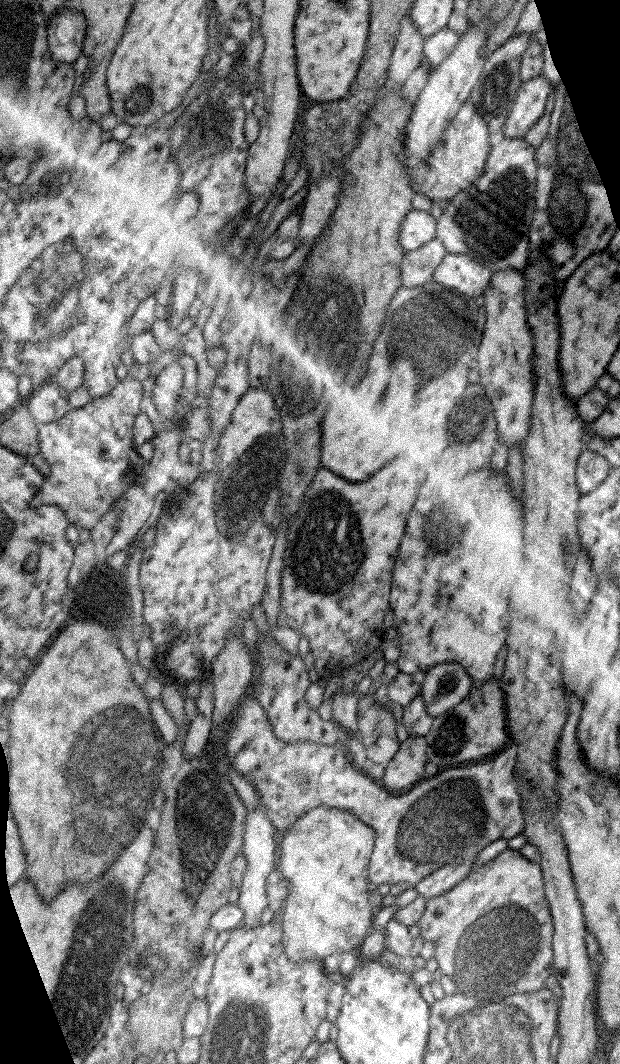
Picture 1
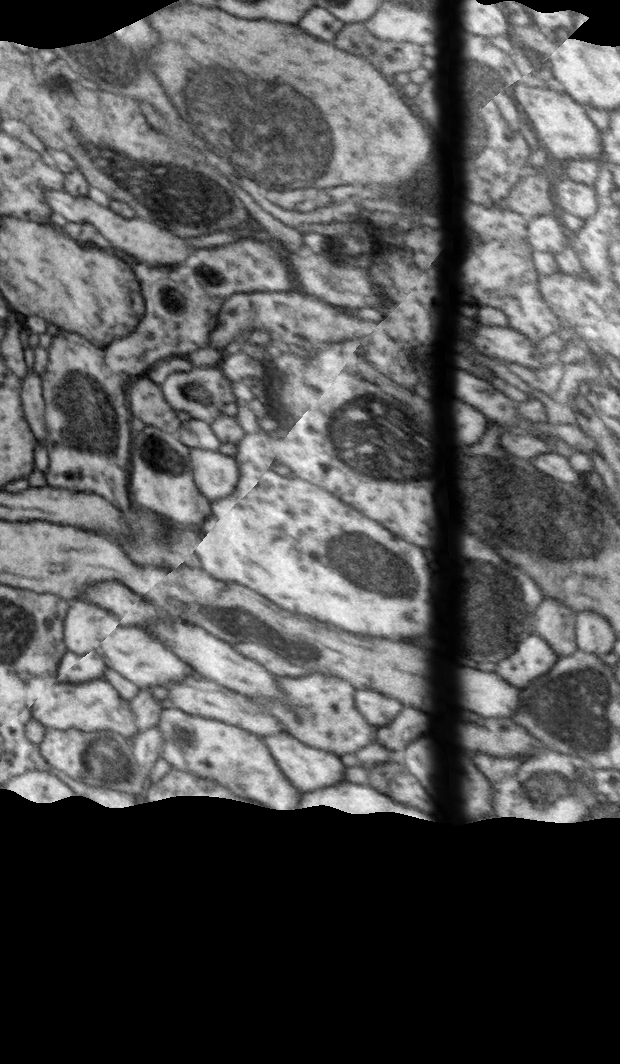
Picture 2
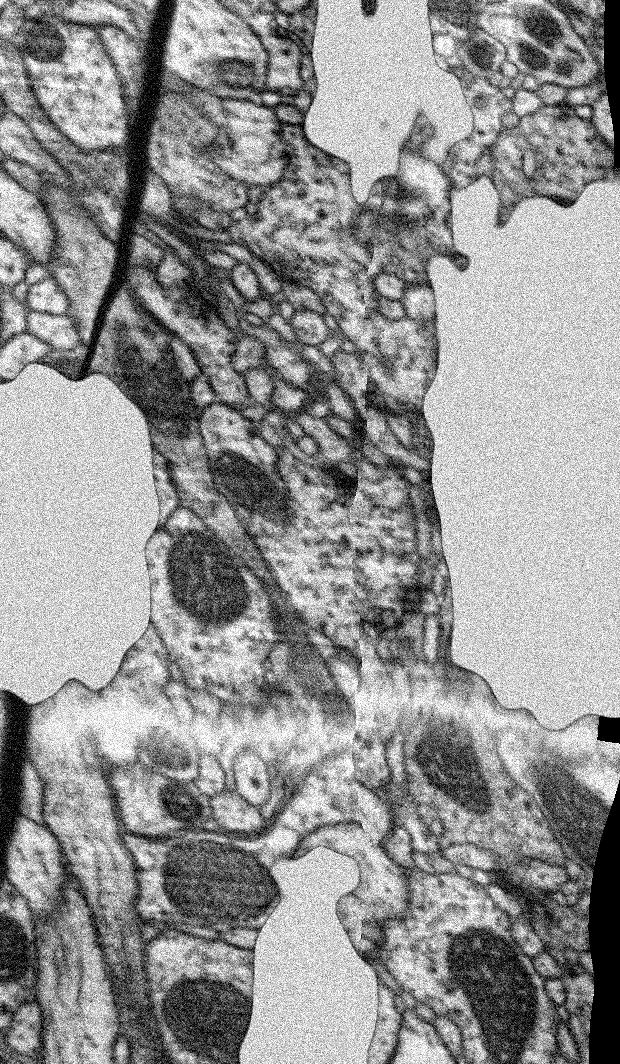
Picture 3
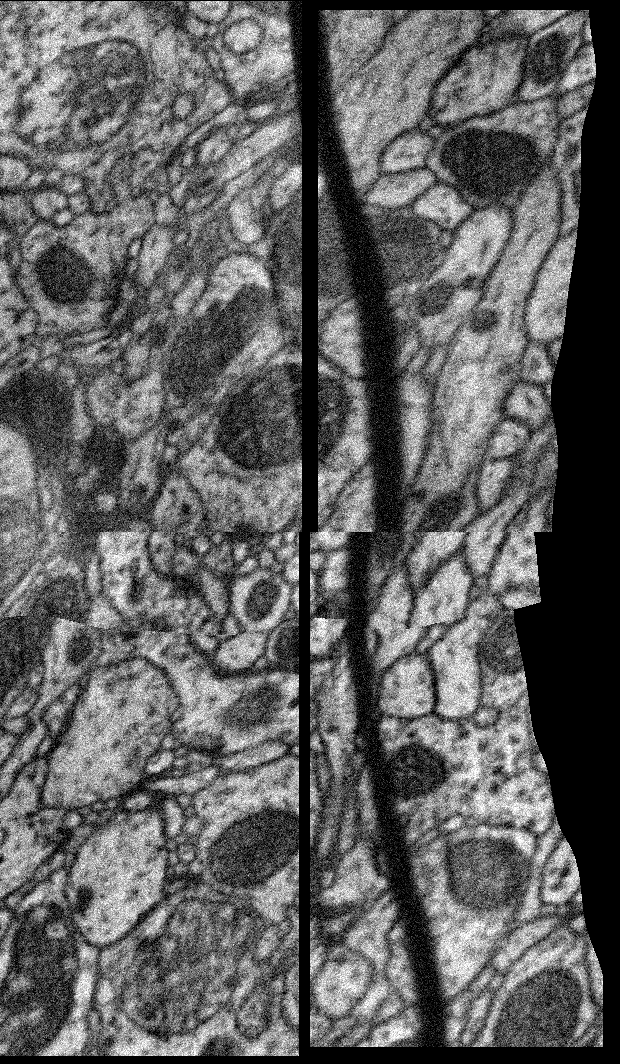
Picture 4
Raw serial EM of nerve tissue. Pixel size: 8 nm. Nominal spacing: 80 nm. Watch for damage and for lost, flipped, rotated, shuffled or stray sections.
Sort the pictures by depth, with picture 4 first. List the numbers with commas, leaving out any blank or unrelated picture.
4, 2, 1, 3

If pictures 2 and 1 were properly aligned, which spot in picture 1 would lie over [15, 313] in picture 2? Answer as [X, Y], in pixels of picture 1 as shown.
[374, 921]

